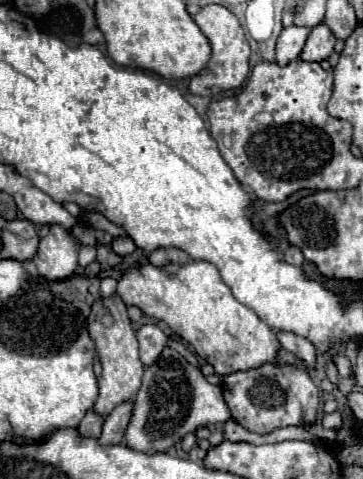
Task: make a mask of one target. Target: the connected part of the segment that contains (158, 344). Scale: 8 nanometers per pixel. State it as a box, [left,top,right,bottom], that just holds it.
[137,325,169,365]

